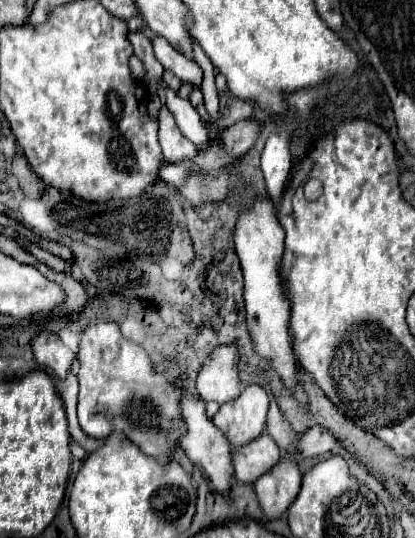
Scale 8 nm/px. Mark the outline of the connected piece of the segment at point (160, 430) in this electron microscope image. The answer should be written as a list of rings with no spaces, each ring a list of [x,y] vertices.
[[[99,321],[97,325],[87,325],[81,333],[81,345],[77,351],[77,379],[79,379],[79,403],[77,403],[77,415],[79,425],[89,433],[91,437],[105,439],[113,431],[123,431],[125,437],[141,447],[145,455],[151,455],[159,461],[165,461],[173,455],[177,437],[183,433],[183,425],[179,423],[179,395],[175,387],[169,383],[165,375],[159,375],[153,371],[153,363],[149,355],[139,347],[137,343],[125,339],[115,323]]]

